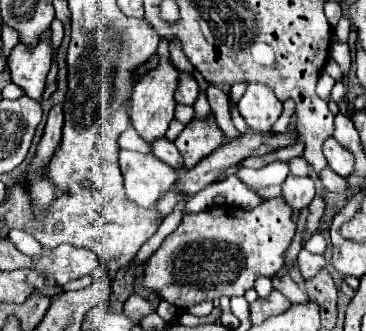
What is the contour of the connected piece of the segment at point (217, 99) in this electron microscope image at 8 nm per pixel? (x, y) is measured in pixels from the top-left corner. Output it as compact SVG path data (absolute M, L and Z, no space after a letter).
M206 89L210 107L216 115L216 123L220 125L220 129L226 133L228 139L238 139L242 133L234 127L232 119L230 119L230 109L228 109L228 95L222 89Z

